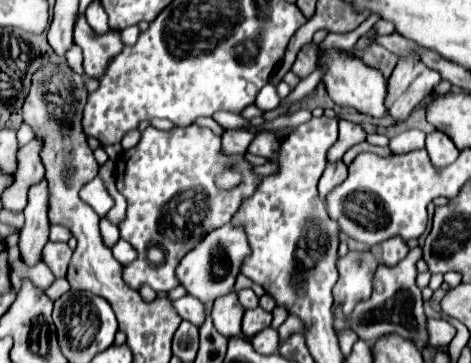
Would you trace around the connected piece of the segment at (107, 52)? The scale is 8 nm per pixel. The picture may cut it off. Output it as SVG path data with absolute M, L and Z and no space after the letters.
M78 16L74 26L74 42L84 52L84 72L90 78L100 78L110 58L124 50L120 34L96 34L84 16Z

